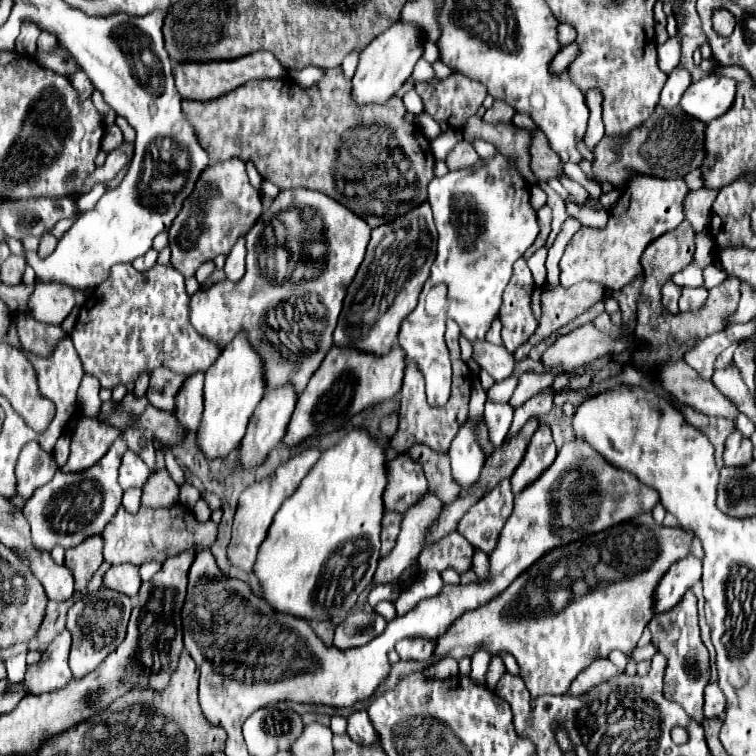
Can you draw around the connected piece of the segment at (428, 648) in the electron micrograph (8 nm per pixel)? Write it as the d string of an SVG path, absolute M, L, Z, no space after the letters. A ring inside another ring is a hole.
M403 639L395 645L395 651L403 661L427 661L433 655L433 641L431 639Z

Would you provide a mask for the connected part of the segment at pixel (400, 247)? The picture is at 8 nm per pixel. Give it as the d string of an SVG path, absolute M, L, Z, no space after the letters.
M427 201L395 221L373 229L367 255L343 301L343 311L333 333L335 345L371 353L387 353L397 341L401 321L417 305L423 281L429 277L429 269L435 261L435 249L437 229Z

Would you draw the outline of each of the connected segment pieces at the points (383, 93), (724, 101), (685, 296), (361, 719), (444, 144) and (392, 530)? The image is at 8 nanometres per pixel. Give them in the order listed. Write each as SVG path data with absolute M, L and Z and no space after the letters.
M397 21L385 33L375 37L369 47L361 51L361 59L353 77L353 97L359 103L387 103L401 85L411 77L415 63L423 55L423 35L413 23Z
M707 75L693 83L681 97L685 113L699 121L713 121L729 111L735 97L735 81L723 75Z
M682 289L679 299L679 311L691 311L691 309L699 309L703 305L703 301L707 299L707 289Z
M355 711L353 715L349 715L349 727L347 727L347 735L359 743L359 745L365 745L365 747L373 747L379 743L379 737L377 737L377 731L373 729L371 721L369 721L369 715L367 711Z
M449 129L447 133L441 133L441 135L439 135L437 139L433 139L433 143L431 143L433 155L435 155L437 159L445 159L447 153L449 153L449 149L451 149L457 141L461 141L461 133L459 133L459 131Z
M385 512L382 519L381 531L381 557L389 555L400 532L402 514Z

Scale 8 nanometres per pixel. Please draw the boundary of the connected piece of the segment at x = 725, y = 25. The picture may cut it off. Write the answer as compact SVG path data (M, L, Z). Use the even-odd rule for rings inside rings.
M717 9L717 11L713 13L713 29L715 29L719 35L723 35L723 37L731 35L731 33L733 33L733 27L735 27L735 19L733 19L733 15L731 15L729 11Z

